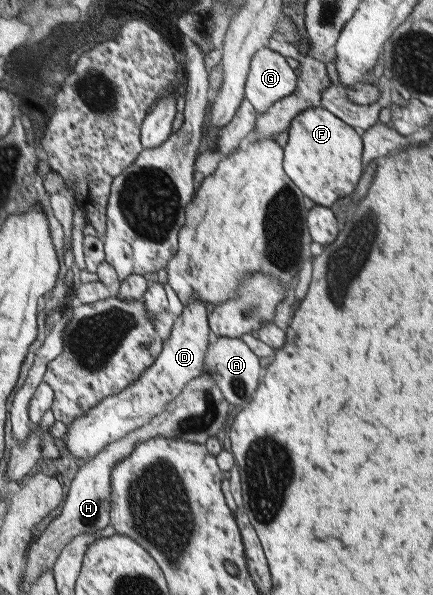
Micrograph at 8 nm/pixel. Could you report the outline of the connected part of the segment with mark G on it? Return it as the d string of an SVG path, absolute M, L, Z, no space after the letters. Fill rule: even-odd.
M265 46L252 57L245 98L263 114L275 102L295 92L297 75L297 71L286 64L286 57Z

